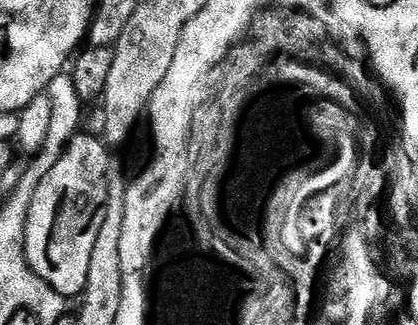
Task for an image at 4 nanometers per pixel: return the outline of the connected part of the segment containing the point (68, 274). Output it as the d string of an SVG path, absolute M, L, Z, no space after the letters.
M91 133L74 135L71 144L55 160L53 169L45 173L37 193L33 193L23 234L23 254L27 256L27 264L31 266L32 273L44 279L57 294L64 297L82 296L87 288L89 257L93 257L93 245L97 241L97 233L101 233L103 207L107 203L107 175L113 170L113 163L107 160L107 154L109 148L102 138Z

